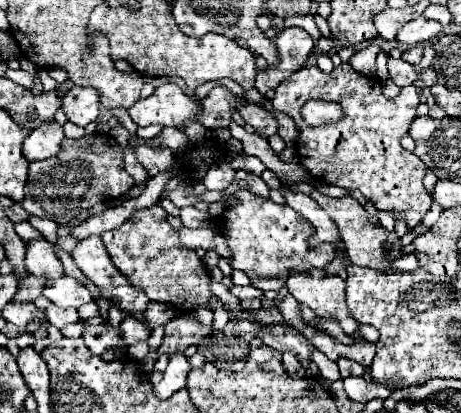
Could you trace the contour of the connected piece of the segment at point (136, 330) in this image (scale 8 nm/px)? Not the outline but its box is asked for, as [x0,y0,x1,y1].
[120,316,150,346]

